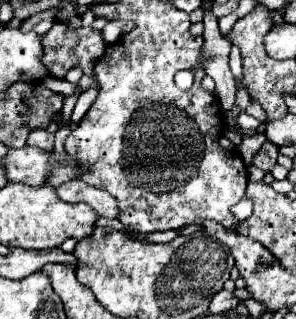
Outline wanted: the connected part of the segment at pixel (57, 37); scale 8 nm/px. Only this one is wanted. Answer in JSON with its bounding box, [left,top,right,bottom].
[41,22,105,78]

